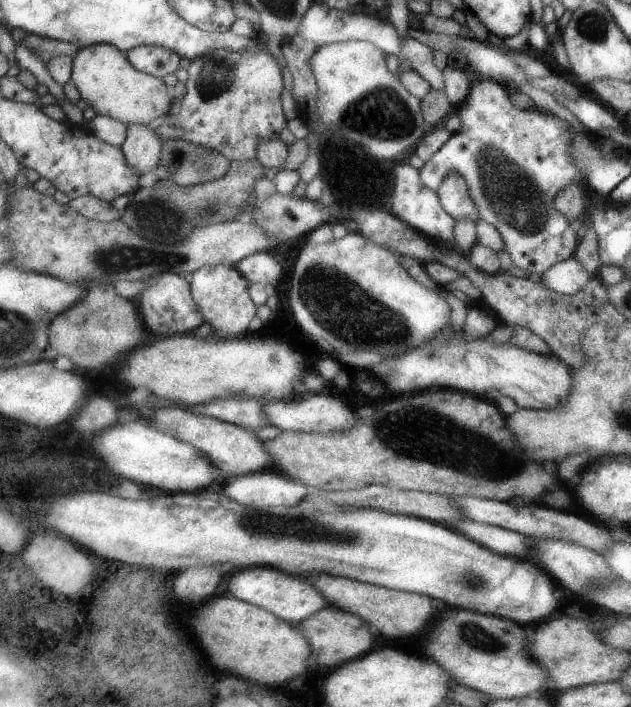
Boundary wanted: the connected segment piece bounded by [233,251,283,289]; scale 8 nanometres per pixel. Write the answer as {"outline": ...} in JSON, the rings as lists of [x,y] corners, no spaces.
{"outline":[[[271,251],[252,254],[233,267],[239,269],[250,283],[266,284],[272,289],[275,288],[273,284],[277,284],[283,274],[281,264],[277,262]]]}

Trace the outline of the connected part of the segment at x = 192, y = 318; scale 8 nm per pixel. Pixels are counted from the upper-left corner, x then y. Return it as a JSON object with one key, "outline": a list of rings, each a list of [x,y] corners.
{"outline":[[[159,272],[151,278],[150,285],[137,296],[141,300],[143,314],[147,318],[149,328],[159,334],[159,337],[191,332],[206,322],[192,295],[189,278],[173,272]]]}

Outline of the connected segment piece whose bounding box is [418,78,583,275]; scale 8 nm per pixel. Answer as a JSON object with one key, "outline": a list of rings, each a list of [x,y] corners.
{"outline":[[[480,78],[477,81],[473,81],[469,87],[469,94],[465,97],[465,100],[457,107],[453,108],[453,113],[460,120],[459,130],[450,133],[448,139],[442,144],[442,146],[429,158],[428,161],[424,162],[424,166],[418,170],[419,178],[421,182],[431,190],[436,190],[436,188],[441,184],[446,175],[449,173],[457,173],[468,186],[468,193],[472,204],[475,205],[476,213],[481,221],[494,226],[501,235],[504,242],[504,249],[509,257],[511,257],[512,263],[515,267],[523,269],[529,273],[534,273],[541,275],[548,268],[551,268],[554,264],[568,259],[573,256],[576,246],[578,245],[579,238],[573,233],[571,227],[569,227],[569,221],[566,216],[563,216],[554,205],[555,195],[566,186],[569,185],[581,185],[583,184],[582,172],[576,169],[574,162],[572,161],[572,156],[570,151],[572,150],[572,136],[568,133],[570,128],[569,124],[558,118],[556,115],[551,114],[549,111],[543,112],[543,109],[529,108],[529,109],[519,109],[515,108],[513,104],[509,101],[510,92],[505,88],[503,82],[498,80],[487,80],[487,78]]]}

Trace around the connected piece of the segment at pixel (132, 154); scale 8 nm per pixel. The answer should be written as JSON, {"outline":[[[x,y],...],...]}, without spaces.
{"outline":[[[129,125],[126,141],[121,148],[127,162],[141,175],[155,172],[162,157],[164,142],[158,137],[155,125]]]}

